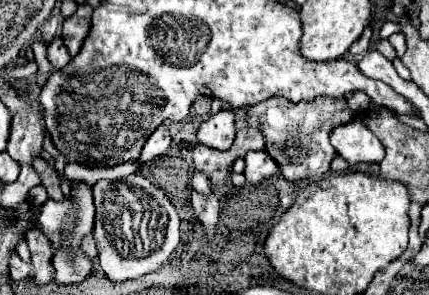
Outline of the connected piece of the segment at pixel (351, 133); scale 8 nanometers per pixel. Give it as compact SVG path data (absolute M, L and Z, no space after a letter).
M354 117L346 125L338 125L330 133L330 143L350 165L354 163L380 163L384 159L384 147L360 117Z

